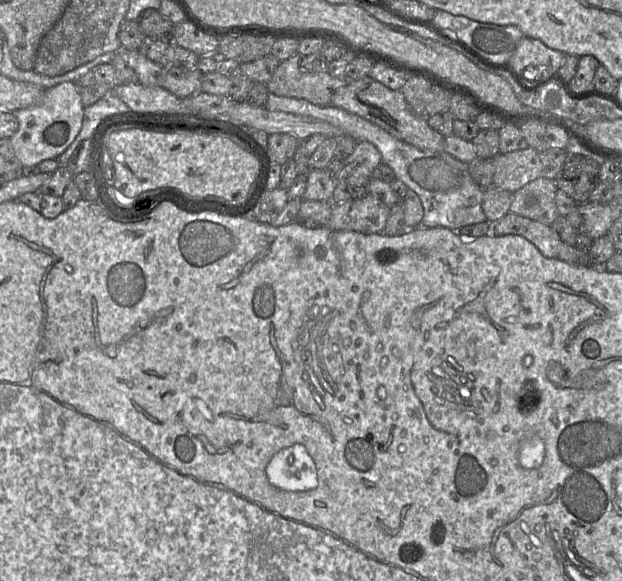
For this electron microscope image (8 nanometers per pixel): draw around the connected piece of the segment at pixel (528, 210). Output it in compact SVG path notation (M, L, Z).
M541 176L513 193L510 212L551 225L559 215L557 190L553 178Z

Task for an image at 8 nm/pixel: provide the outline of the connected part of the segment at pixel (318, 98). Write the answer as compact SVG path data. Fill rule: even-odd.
M294 54L280 61L271 79L266 83L269 93L298 98L318 106L330 105L332 94L347 82L328 72L313 73L301 67L301 55Z

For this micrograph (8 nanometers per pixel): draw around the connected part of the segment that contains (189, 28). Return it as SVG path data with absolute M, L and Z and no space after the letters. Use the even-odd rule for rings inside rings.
M184 20L174 25L174 44L206 56L218 51L219 40L197 30L193 24Z

